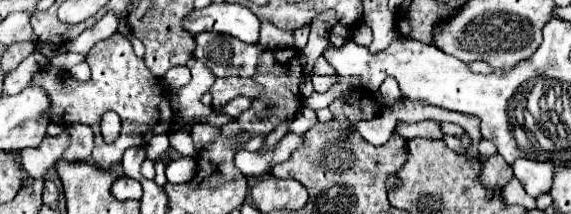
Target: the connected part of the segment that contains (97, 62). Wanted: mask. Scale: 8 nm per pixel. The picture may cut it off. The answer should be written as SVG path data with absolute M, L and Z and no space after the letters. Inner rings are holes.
M114 33L112 37L98 41L90 53L86 55L86 63L90 63L92 77L86 83L76 83L68 71L44 67L38 71L32 79L34 85L42 85L50 93L52 101L52 121L60 121L66 125L72 123L84 123L90 125L94 131L94 151L92 161L100 169L112 169L122 161L122 155L130 147L142 147L146 145L146 133L170 133L174 125L174 113L170 105L170 93L160 83L158 77L154 77L144 61L134 53L130 41L122 37L120 33ZM106 111L116 111L122 119L122 133L114 143L104 143L100 135L100 117Z

